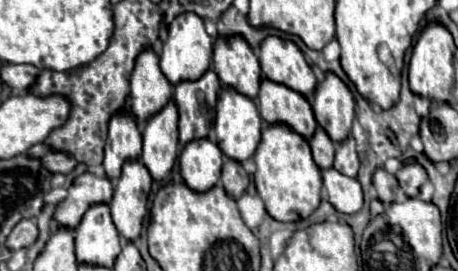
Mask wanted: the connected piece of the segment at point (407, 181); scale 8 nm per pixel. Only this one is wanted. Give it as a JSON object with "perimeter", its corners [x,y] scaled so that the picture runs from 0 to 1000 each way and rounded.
{"perimeter":[[[886,594],[878,609],[878,624],[865,638],[865,661],[869,661],[869,675],[873,675],[873,690],[878,690],[878,705],[882,705],[886,727],[913,727],[917,690],[930,675],[934,646],[904,594]]]}

